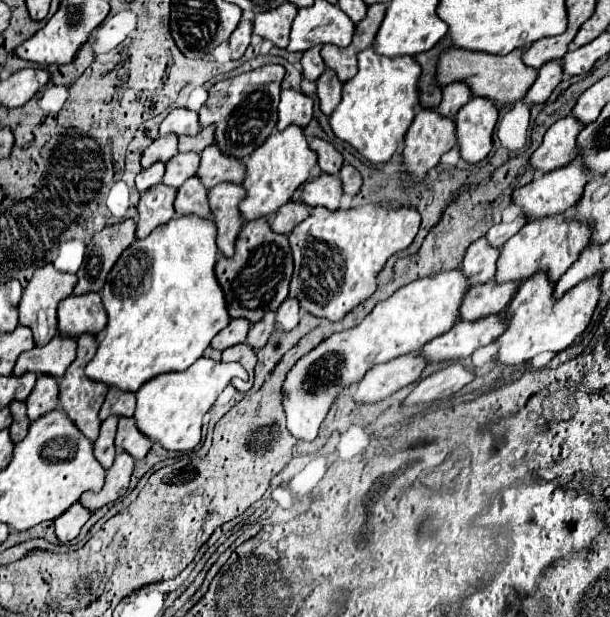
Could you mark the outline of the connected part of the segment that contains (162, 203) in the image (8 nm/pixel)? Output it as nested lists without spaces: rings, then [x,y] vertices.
[[[154,185],[150,187],[138,203],[138,217],[136,217],[136,237],[142,239],[146,235],[150,235],[158,225],[164,225],[166,221],[170,221],[176,213],[174,213],[174,197],[176,197],[178,189],[170,189],[168,185]]]

